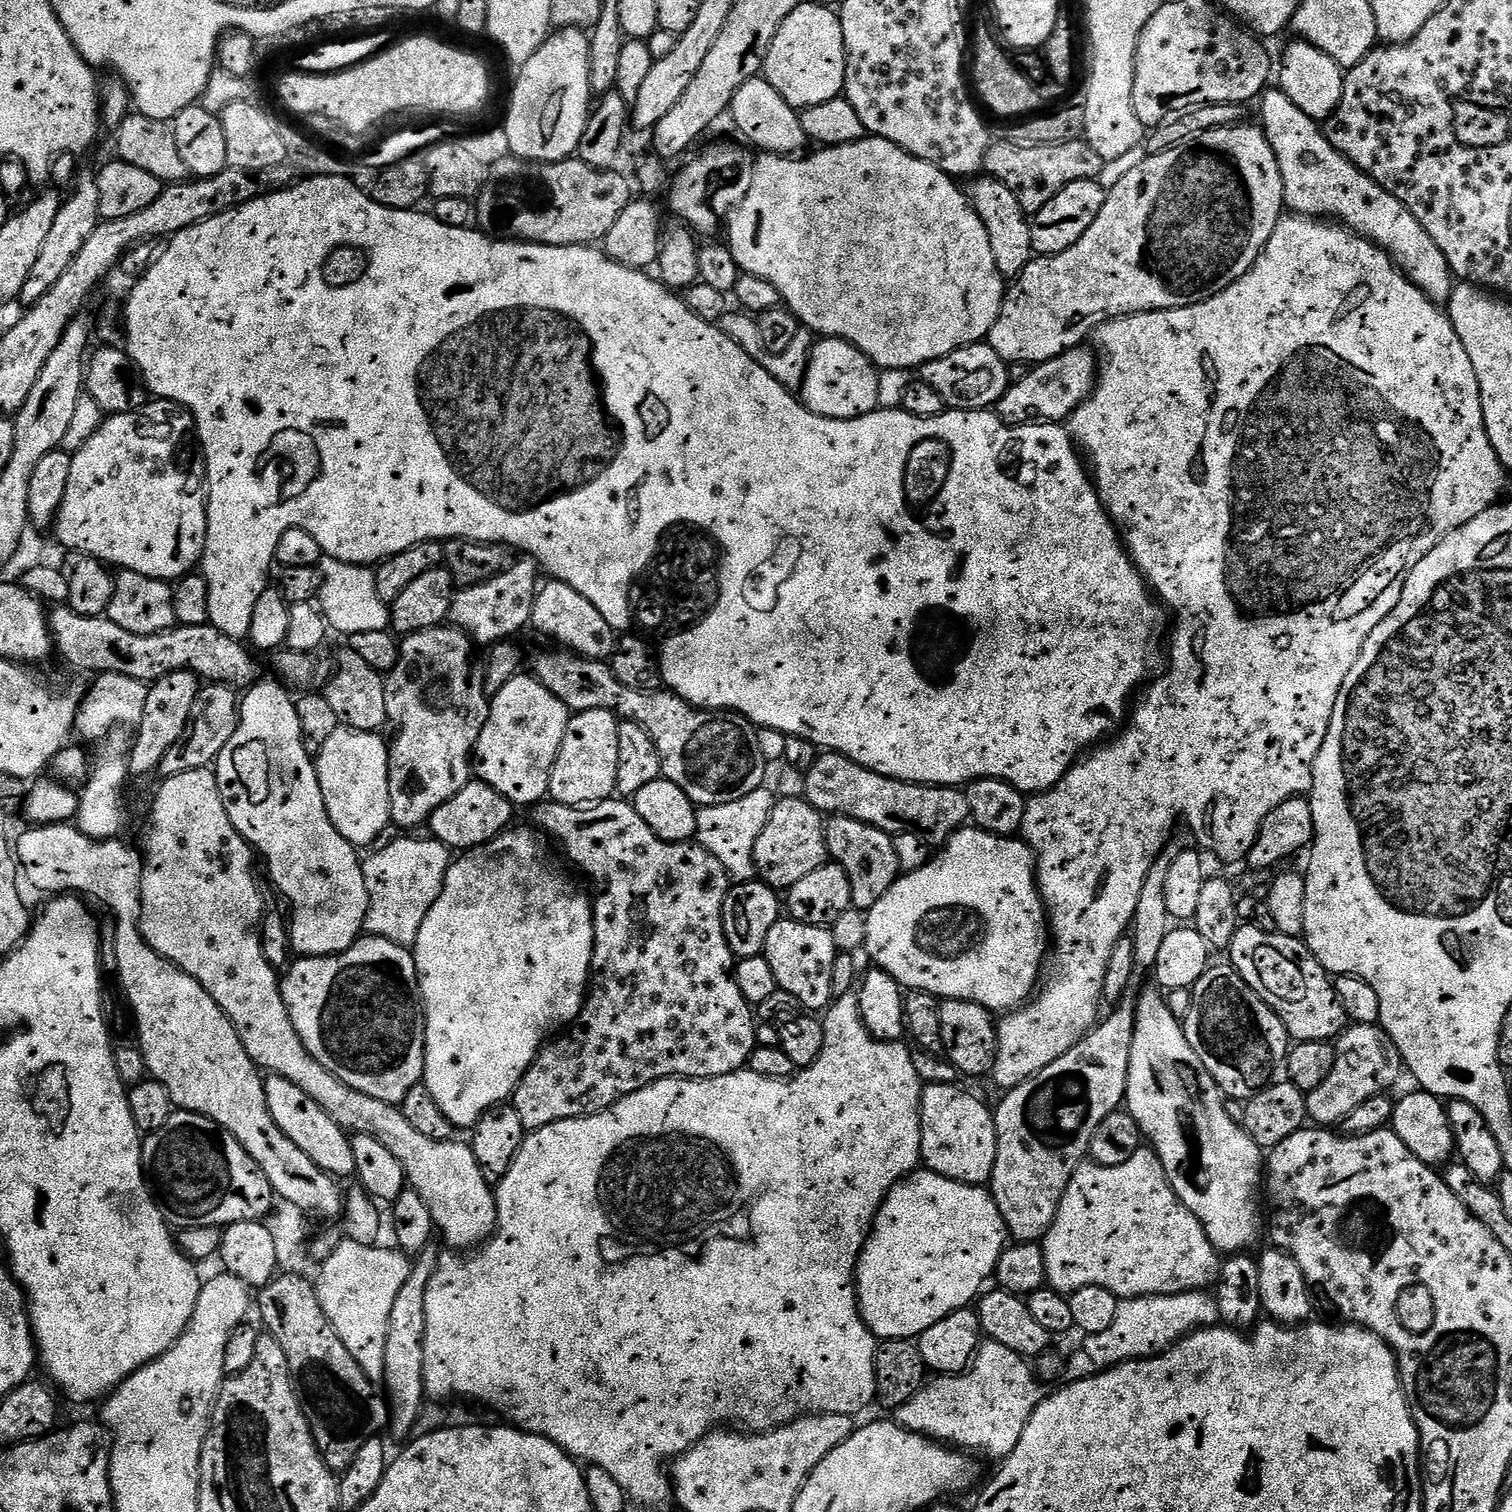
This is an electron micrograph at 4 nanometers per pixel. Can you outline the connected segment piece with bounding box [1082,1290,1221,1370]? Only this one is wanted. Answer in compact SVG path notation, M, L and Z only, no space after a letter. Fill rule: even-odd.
M1211 1291L1139 1296L1133 1300L1120 1300L1118 1314L1114 1314L1114 1322L1107 1330L1102 1330L1102 1334L1084 1336L1082 1342L1093 1369L1107 1370L1131 1360L1149 1360L1151 1356L1159 1356L1196 1329L1215 1328L1220 1323L1218 1302Z

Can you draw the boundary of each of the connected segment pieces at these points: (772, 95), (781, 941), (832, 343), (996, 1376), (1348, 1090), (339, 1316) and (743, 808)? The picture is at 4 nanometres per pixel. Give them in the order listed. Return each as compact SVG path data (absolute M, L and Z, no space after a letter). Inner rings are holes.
M759 76L748 79L732 99L729 108L735 126L739 132L761 153L767 155L797 155L809 143L808 136L802 130L799 111L789 106L784 98L770 86L768 80Z
M781 918L774 922L774 926L770 926L770 934L766 934L766 946L762 954L766 958L766 962L770 962L770 970L774 970L777 989L781 993L785 992L786 995L793 996L804 1007L801 1009L812 1014L820 1014L834 1000L832 983L834 982L834 964L837 953L836 943L827 927L819 928L791 918Z
M819 339L809 353L806 378L800 389L804 406L831 420L849 420L875 411L880 403L879 371L861 351L842 339Z
M985 1339L968 1371L929 1379L910 1402L895 1409L895 1423L972 1454L985 1452L988 1456L1007 1458L1018 1446L1022 1430L1026 1430L1042 1399L1041 1381L1033 1365L1028 1364L1031 1363L1014 1350Z
M1352 1024L1335 1041L1334 1070L1318 1090L1307 1093L1308 1120L1316 1126L1340 1126L1362 1102L1389 1091L1388 1087L1402 1073L1400 1051L1383 1027L1374 1024Z
M345 1239L334 1250L334 1254L320 1264L321 1277L315 1282L316 1297L322 1310L326 1310L326 1318L330 1318L338 1338L342 1338L346 1350L350 1350L354 1362L358 1362L358 1366L362 1366L362 1370L374 1382L383 1381L384 1378L384 1355L390 1310L394 1307L394 1298L398 1298L398 1290L402 1283L401 1277L392 1276L391 1270L388 1269L388 1252L382 1247L368 1247Z
M747 796L738 802L729 804L718 804L715 806L704 806L699 809L696 817L695 843L699 844L728 872L733 881L743 882L757 875L756 870L756 843L762 838L762 830L766 830L769 809L754 803L753 797Z

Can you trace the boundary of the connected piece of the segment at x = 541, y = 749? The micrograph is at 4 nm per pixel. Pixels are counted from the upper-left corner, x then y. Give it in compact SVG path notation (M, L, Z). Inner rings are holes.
M518 674L510 678L510 682L506 682L506 686L491 697L486 726L482 726L482 734L474 749L475 779L498 790L498 794L505 796L513 806L526 804L530 808L541 803L548 796L550 774L569 719L570 713L565 704L559 702L531 674Z

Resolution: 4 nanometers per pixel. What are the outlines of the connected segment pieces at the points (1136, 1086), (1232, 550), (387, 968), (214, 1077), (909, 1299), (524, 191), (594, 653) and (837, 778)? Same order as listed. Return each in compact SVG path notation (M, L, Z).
M1159 987L1144 988L1136 996L1136 1025L1134 1026L1134 1038L1132 1039L1132 1049L1130 1050L1130 1070L1128 1071L1128 1094L1126 1097L1126 1111L1138 1122L1138 1126L1144 1132L1145 1141L1150 1145L1153 1152L1160 1157L1162 1166L1166 1170L1166 1178L1170 1186L1176 1191L1180 1203L1186 1206L1186 1210L1194 1213L1199 1220L1204 1223L1206 1238L1210 1238L1213 1248L1221 1254L1240 1254L1248 1248L1260 1236L1262 1232L1262 1220L1256 1215L1262 1212L1262 1149L1250 1138L1250 1134L1244 1131L1239 1123L1232 1121L1230 1113L1224 1109L1226 1105L1225 1097L1220 1091L1220 1087L1210 1078L1206 1066L1202 1066L1202 1058L1194 1054L1194 1046L1186 1042L1183 1023L1171 1012L1165 993Z
M1295 214L1285 215L1278 222L1274 234L1270 234L1270 242L1266 242L1266 246L1254 262L1254 266L1246 274L1242 274L1242 278L1238 278L1238 282L1231 284L1222 294L1201 304L1191 304L1185 308L1162 310L1161 312L1139 312L1133 316L1122 316L1118 320L1109 320L1095 333L1095 340L1097 344L1095 347L1098 349L1099 355L1103 357L1102 367L1098 372L1098 383L1091 397L1072 413L1070 432L1075 443L1082 449L1083 455L1090 461L1090 468L1094 473L1094 483L1097 492L1100 493L1100 500L1103 501L1104 509L1122 533L1122 543L1127 548L1129 556L1132 557L1132 563L1140 569L1144 579L1148 581L1151 591L1167 605L1170 612L1170 607L1172 607L1172 612L1176 615L1176 625L1172 628L1172 649L1168 652L1168 672L1162 673L1156 681L1153 679L1139 693L1139 696L1141 695L1140 701L1138 701L1138 696L1123 731L1111 742L1101 743L1095 749L1096 756L1085 755L1083 759L1073 764L1068 773L1050 790L1027 797L1028 805L1026 806L1026 814L1022 814L1019 835L1032 847L1036 857L1036 887L1040 889L1040 899L1044 901L1045 909L1050 910L1050 936L1051 939L1052 936L1056 939L1056 949L1053 952L1051 949L1050 967L1047 969L1046 979L1039 991L1035 993L1034 998L1029 1000L1027 1004L1007 1013L999 1021L996 1029L998 1050L990 1076L991 1079L996 1079L1001 1084L1001 1089L1004 1090L1017 1088L1023 1080L1029 1080L1031 1076L1038 1074L1046 1066L1050 1066L1050 1062L1062 1058L1062 1054L1066 1054L1066 1050L1073 1048L1086 1033L1096 1027L1102 1016L1100 1008L1102 1009L1104 999L1106 966L1110 966L1110 954L1116 943L1125 939L1134 918L1134 910L1138 910L1138 894L1142 894L1142 882L1146 882L1146 874L1150 874L1150 866L1154 866L1154 862L1177 831L1176 823L1179 822L1180 816L1184 816L1185 822L1188 823L1189 829L1187 828L1187 831L1194 837L1197 845L1201 844L1201 846L1199 845L1201 849L1209 848L1218 859L1225 860L1228 864L1236 864L1239 860L1240 863L1247 861L1264 819L1284 800L1304 796L1309 791L1314 762L1318 758L1318 750L1322 750L1322 742L1330 730L1334 702L1338 702L1342 682L1346 682L1346 674L1350 674L1350 670L1354 670L1354 662L1358 662L1358 654L1362 654L1362 646L1366 642L1366 638L1370 638L1374 626L1378 626L1378 622L1382 622L1386 618L1386 614L1390 614L1390 610L1394 610L1394 606L1398 606L1400 595L1404 589L1401 577L1411 570L1442 537L1466 526L1466 522L1470 522L1470 518L1478 518L1478 514L1501 503L1509 476L1486 434L1478 378L1474 374L1474 365L1470 363L1470 354L1466 354L1466 346L1462 346L1451 320L1441 311L1436 301L1431 300L1417 284L1412 283L1396 267L1396 263L1392 261L1388 253L1381 250L1377 244L1371 244L1369 240L1362 238L1358 233L1350 232L1347 228L1337 226L1332 222L1317 222L1315 219Z
M365 935L363 938L351 944L344 952L339 952L337 956L300 956L293 959L287 971L283 973L280 980L280 993L286 1002L286 1010L290 1014L290 1022L294 1022L294 1030L298 1038L306 1046L306 1050L330 1074L342 1078L346 1086L354 1086L362 1094L370 1094L370 1098L382 1098L382 1102L399 1106L406 1094L415 1084L421 1083L424 1079L424 1006L420 998L420 983L416 973L415 955L407 947L395 944L385 937Z
M72 822L25 829L20 837L15 837L14 851L19 871L27 883L29 880L36 888L76 883L77 893L89 892L94 899L105 900L116 915L115 971L120 972L120 984L136 1015L136 1028L140 1031L138 1047L146 1058L148 1076L170 1090L177 1109L202 1114L234 1134L246 1154L266 1174L279 1199L294 1202L304 1210L316 1204L318 1215L339 1217L345 1202L342 1188L333 1177L310 1162L306 1153L278 1130L278 1122L270 1118L264 1076L250 1054L246 1054L228 1015L190 974L162 958L140 937L138 921L144 877L141 849L131 848L124 838L95 840Z
M927 1170L911 1172L909 1176L905 1176L899 1184L895 1184L888 1192L888 1197L882 1202L876 1220L872 1224L872 1232L864 1243L863 1250L860 1251L860 1261L856 1263L856 1297L860 1299L860 1313L866 1322L866 1326L880 1342L885 1340L915 1341L923 1332L930 1330L930 1326L934 1326L934 1322L942 1322L942 1318L946 1318L948 1313L954 1312L958 1308L969 1307L981 1295L982 1289L985 1287L983 1284L987 1280L993 1279L996 1263L1005 1247L1006 1225L998 1206L994 1202L992 1193L987 1187L963 1184L957 1180L946 1178L937 1172Z
M511 154L505 155L505 157L505 160L500 160L493 168L491 165L491 167L487 169L484 185L480 187L480 191L474 200L476 205L475 223L478 225L479 231L493 238L507 238L509 240L527 242L530 244L545 244L551 248L569 248L575 244L592 246L597 242L603 241L604 235L610 230L610 226L614 226L614 222L618 222L618 214L622 214L622 210L626 210L626 206L631 204L634 199L634 193L632 193L633 185L630 183L630 180L630 185L628 185L627 178L620 173L620 170L599 170L590 168L583 164L578 158L569 158L567 160L559 160L553 164L545 164L543 162L525 162L518 160Z
M549 579L547 583L545 588L543 585L536 593L531 627L545 632L548 636L553 636L560 643L557 645L575 652L577 656L607 661L616 650L617 629L610 627L606 618L602 618L602 614L598 614L593 604L586 602L586 598L578 594L578 590L563 584L560 580Z
M821 751L803 778L803 799L820 813L849 816L889 834L922 834L934 846L943 845L949 836L969 823L972 815L967 791L959 787L891 780L837 752Z

